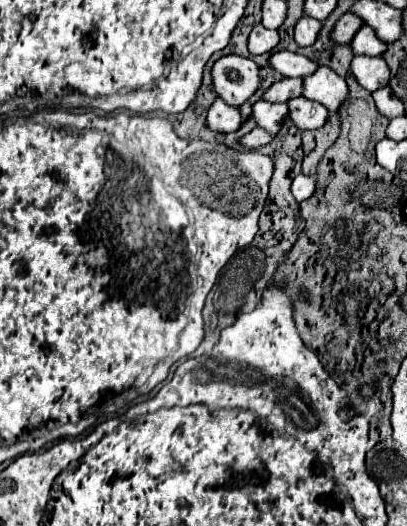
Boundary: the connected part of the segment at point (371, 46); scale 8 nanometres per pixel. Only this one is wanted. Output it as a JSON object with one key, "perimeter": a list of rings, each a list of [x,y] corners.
{"perimeter":[[[361,27],[351,41],[351,49],[355,55],[383,55],[387,43],[377,39],[371,27]]]}

